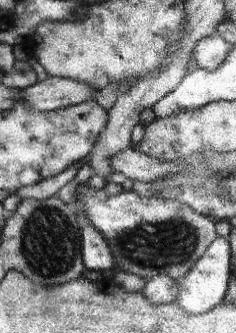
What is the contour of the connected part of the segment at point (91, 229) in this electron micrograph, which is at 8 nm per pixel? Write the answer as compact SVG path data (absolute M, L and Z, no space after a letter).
M85 221L84 233L84 265L90 271L104 274L104 270L114 270L116 258L112 256L112 250L108 242L104 240L103 233L96 226Z

